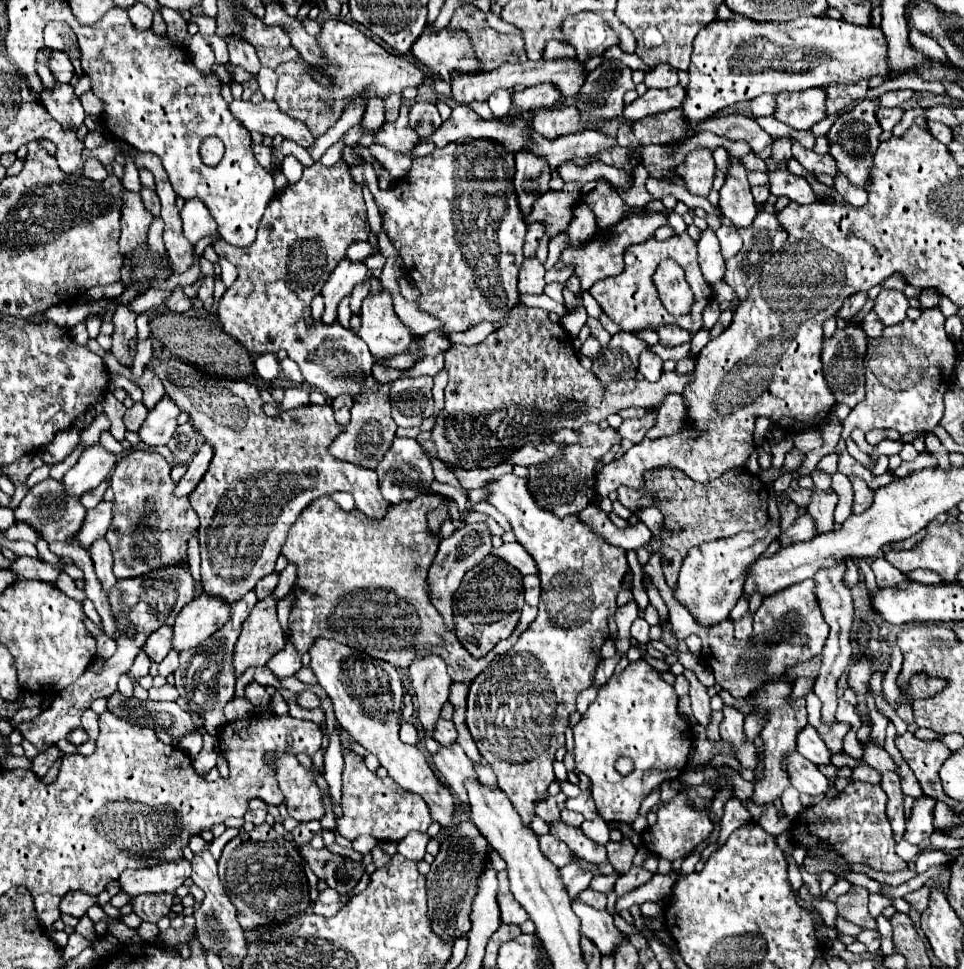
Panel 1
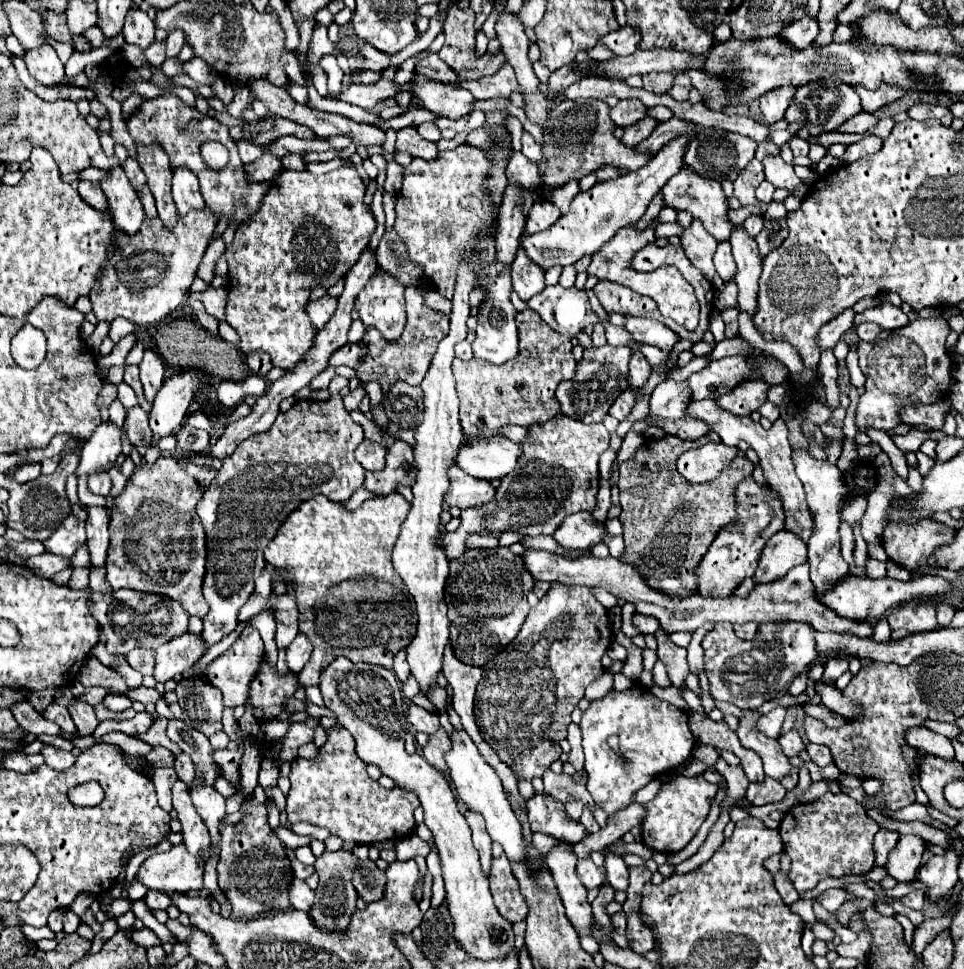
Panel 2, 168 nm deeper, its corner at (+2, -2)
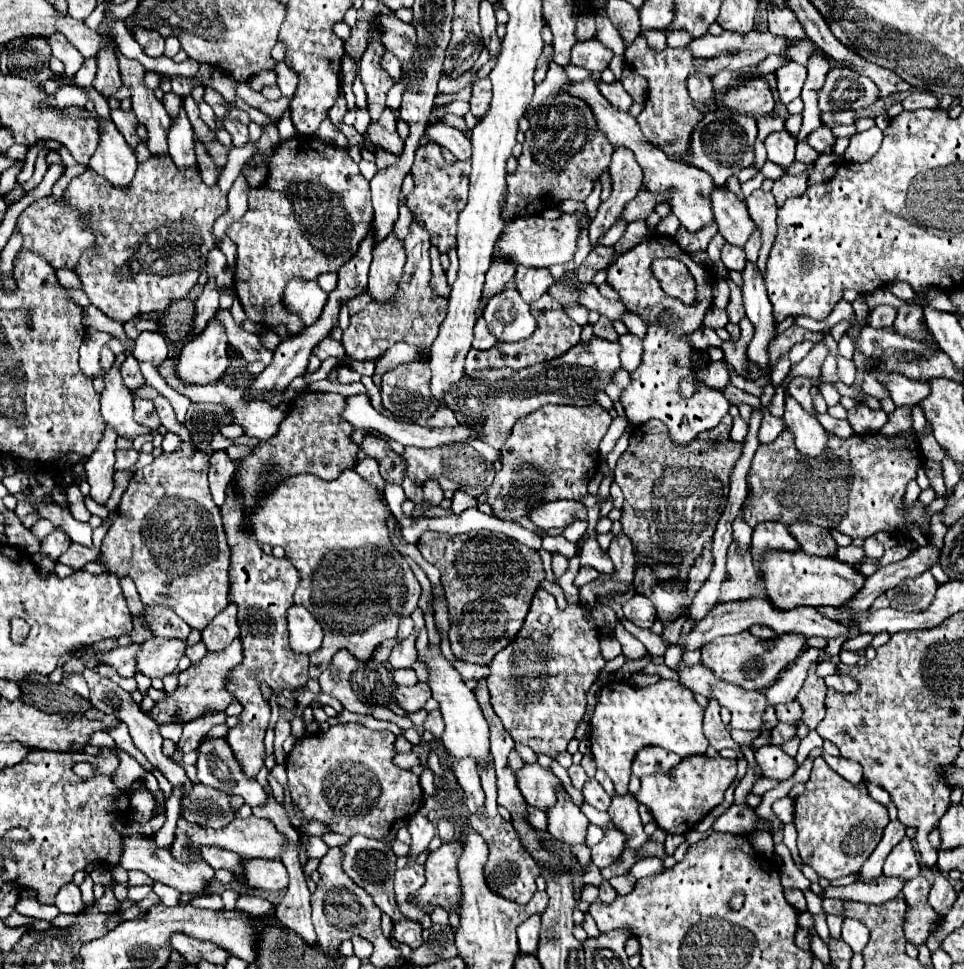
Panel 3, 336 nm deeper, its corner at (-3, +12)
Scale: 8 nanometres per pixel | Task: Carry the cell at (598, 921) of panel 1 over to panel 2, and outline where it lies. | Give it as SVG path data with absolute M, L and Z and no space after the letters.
M559 840L559 846L555 846L549 856L545 856L545 864L551 870L553 882L565 906L565 914L571 920L575 932L579 936L593 936L591 904L587 902L587 890L575 876L577 856L569 850L569 844Z

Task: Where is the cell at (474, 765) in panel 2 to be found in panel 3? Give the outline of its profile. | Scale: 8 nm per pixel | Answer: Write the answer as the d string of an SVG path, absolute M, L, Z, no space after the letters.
M428 648L424 654L418 654L418 660L428 668L428 686L432 690L432 698L438 702L442 718L444 718L444 734L442 742L446 750L454 758L472 756L476 762L484 762L486 754L490 752L490 740L488 740L488 724L484 720L484 714L480 710L480 704L474 696L474 692L464 684L462 676L456 672L450 660L444 658L444 654L438 648Z

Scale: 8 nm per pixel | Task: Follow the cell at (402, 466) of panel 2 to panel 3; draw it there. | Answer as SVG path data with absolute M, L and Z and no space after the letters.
M364 458L364 460L360 460L358 464L356 464L356 468L354 468L368 484L372 484L372 486L376 486L376 490L382 494L384 492L384 484L382 484L382 476L380 476L380 472L378 472L378 466L376 466L376 462L372 462L370 458Z

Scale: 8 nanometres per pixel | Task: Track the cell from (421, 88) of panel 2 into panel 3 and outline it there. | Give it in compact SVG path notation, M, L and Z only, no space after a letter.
M484 78L484 80L478 80L474 82L474 92L472 92L472 114L482 118L488 108L490 108L490 100L492 100L492 84L490 84L490 78Z

